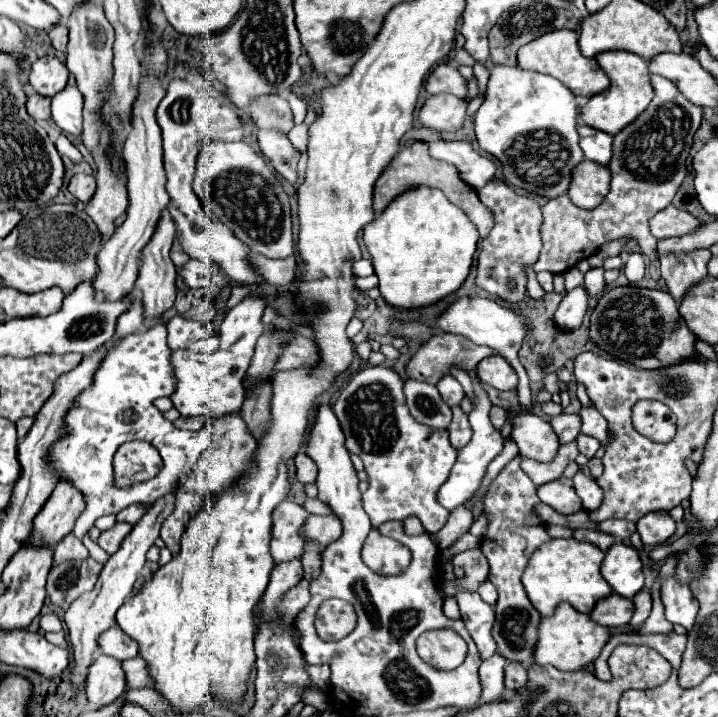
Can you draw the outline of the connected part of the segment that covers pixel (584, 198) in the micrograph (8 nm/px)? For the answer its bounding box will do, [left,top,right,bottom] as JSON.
[567,160,611,210]

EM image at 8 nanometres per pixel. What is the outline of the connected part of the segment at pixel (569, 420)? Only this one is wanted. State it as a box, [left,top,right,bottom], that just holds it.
[551,414,581,444]

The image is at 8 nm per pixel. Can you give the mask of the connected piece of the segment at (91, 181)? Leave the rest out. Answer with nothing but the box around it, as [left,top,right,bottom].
[69,174,97,202]

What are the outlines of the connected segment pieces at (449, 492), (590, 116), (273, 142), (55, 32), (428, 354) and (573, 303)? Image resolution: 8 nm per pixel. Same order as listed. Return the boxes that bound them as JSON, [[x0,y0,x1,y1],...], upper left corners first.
[[439,380,503,510],[581,52,655,136],[259,130,301,184],[49,22,69,52],[407,332,493,384],[555,286,589,330]]

